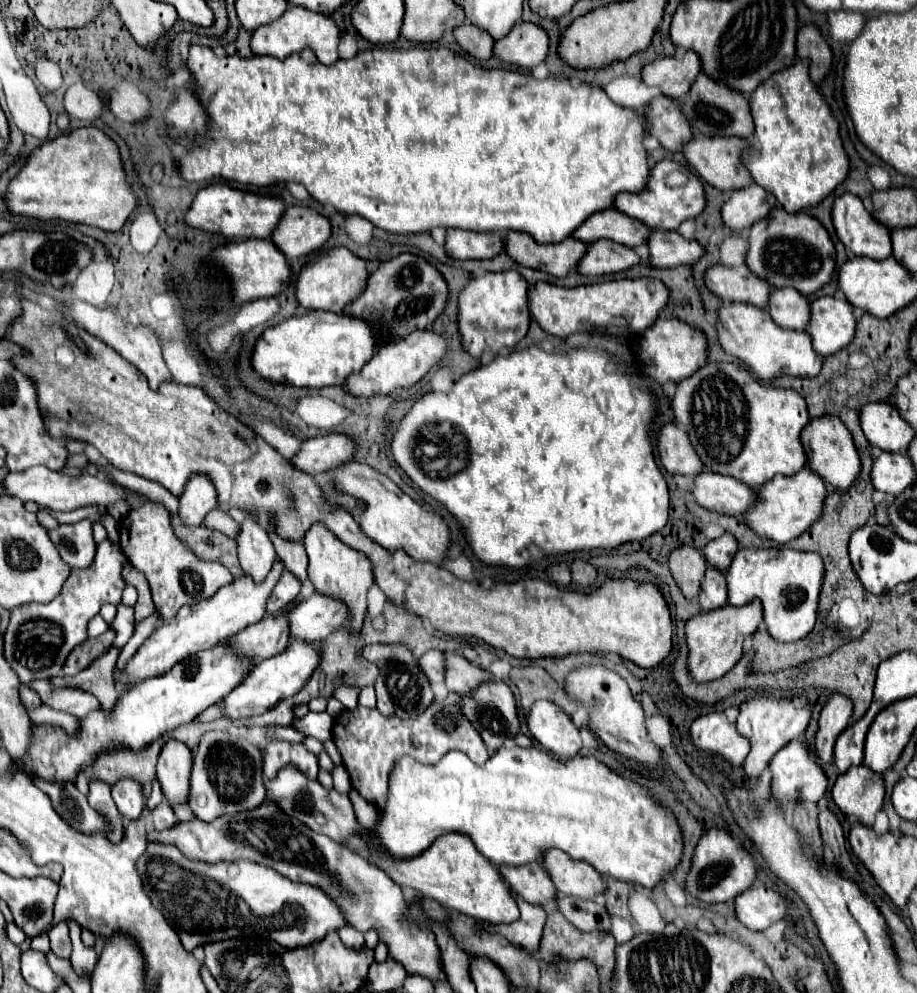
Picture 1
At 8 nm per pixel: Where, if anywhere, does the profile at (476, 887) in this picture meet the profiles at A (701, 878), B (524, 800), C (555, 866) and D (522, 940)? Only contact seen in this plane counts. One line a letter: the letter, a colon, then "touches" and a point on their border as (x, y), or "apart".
A: apart
B: touches (430, 846)
C: apart
D: touches (510, 921)

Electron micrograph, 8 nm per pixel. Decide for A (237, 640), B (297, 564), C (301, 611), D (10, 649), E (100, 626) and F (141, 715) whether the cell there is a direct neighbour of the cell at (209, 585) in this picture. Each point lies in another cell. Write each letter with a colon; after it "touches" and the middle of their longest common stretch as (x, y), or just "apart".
A: apart
B: apart
C: apart
D: touches (123, 552)
E: apart
F: apart

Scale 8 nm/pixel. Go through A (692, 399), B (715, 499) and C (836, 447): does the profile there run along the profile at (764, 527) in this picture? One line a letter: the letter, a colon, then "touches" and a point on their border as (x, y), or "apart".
A: touches (781, 475)
B: touches (750, 504)
C: touches (817, 475)

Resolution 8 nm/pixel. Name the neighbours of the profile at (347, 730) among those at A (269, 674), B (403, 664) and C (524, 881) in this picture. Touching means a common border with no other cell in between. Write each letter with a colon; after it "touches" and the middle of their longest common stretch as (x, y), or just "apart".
A: apart
B: touches (400, 716)
C: apart

